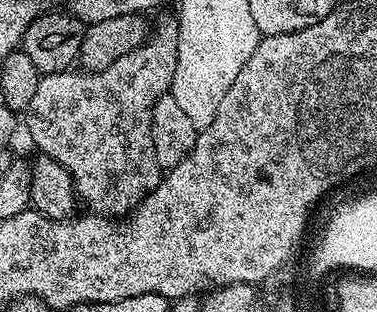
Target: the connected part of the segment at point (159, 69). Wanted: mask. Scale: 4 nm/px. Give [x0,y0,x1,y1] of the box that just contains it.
[25,16,179,216]

